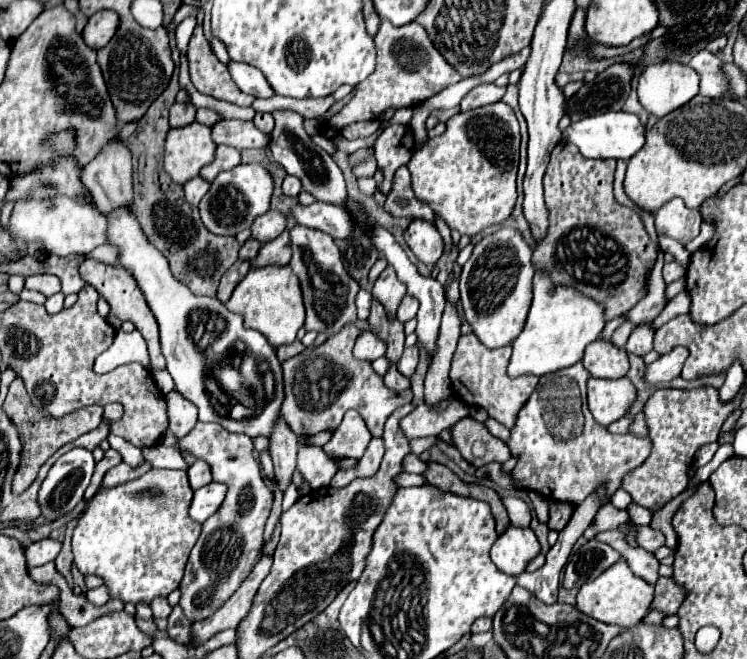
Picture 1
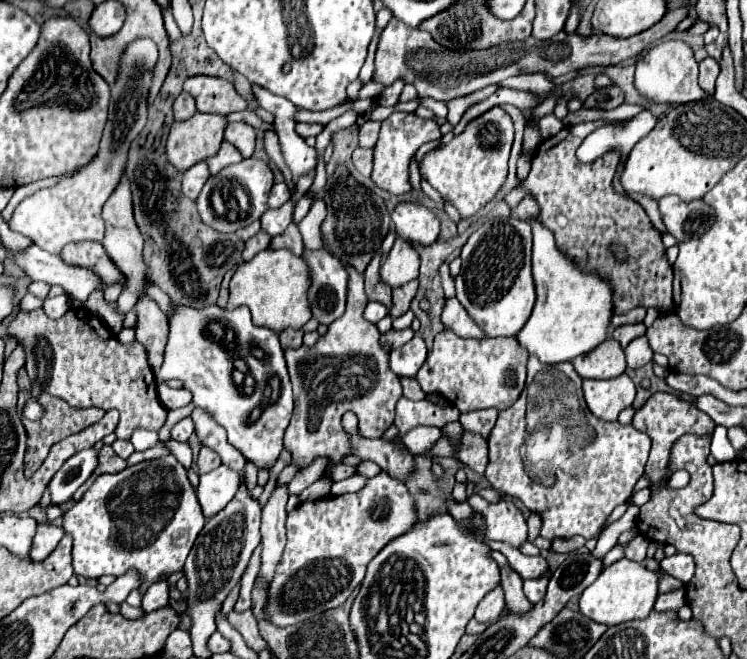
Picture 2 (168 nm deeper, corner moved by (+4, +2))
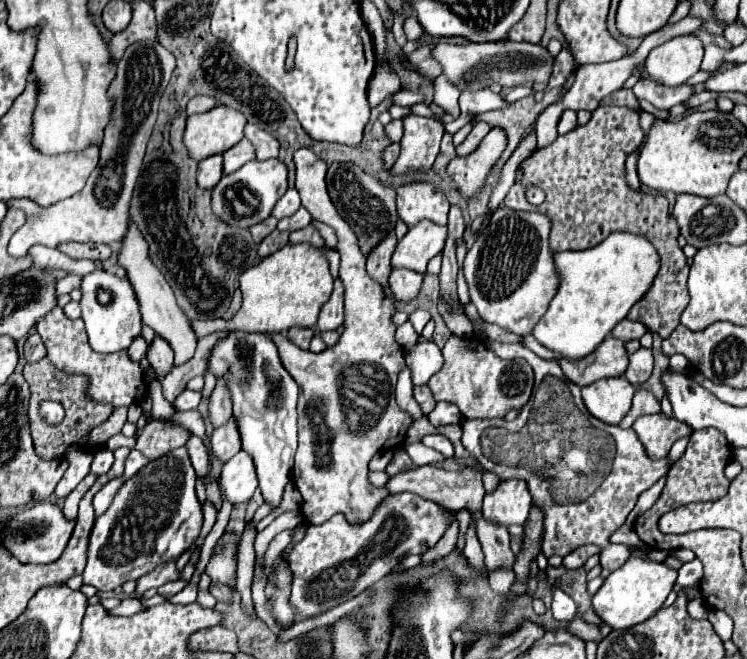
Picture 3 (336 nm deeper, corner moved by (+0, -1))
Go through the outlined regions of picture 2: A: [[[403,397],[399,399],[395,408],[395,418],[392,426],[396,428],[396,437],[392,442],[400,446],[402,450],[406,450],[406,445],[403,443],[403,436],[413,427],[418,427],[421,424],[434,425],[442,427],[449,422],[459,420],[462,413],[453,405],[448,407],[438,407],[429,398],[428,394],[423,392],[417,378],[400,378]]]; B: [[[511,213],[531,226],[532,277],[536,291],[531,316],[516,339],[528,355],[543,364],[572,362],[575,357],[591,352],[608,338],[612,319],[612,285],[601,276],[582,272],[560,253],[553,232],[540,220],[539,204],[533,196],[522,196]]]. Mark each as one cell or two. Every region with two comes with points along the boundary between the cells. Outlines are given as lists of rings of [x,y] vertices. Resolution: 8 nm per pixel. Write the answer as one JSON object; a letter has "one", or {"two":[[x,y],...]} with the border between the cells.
{"A":{"two":[[403,396],[413,400],[428,398]]},"B":"one"}

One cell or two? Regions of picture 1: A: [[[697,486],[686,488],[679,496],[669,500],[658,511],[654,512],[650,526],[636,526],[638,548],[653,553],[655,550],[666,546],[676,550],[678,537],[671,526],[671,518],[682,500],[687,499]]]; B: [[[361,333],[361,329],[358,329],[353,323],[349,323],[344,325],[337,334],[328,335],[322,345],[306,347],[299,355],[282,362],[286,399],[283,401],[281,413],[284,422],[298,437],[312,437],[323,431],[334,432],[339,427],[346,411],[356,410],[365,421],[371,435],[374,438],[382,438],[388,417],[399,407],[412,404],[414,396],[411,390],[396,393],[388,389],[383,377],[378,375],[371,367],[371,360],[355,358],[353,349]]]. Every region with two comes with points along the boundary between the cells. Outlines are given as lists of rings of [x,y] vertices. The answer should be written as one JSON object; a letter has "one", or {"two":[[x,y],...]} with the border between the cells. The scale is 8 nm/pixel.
{"A":{"two":[[650,527],[654,527],[664,534],[665,545]]},"B":"one"}

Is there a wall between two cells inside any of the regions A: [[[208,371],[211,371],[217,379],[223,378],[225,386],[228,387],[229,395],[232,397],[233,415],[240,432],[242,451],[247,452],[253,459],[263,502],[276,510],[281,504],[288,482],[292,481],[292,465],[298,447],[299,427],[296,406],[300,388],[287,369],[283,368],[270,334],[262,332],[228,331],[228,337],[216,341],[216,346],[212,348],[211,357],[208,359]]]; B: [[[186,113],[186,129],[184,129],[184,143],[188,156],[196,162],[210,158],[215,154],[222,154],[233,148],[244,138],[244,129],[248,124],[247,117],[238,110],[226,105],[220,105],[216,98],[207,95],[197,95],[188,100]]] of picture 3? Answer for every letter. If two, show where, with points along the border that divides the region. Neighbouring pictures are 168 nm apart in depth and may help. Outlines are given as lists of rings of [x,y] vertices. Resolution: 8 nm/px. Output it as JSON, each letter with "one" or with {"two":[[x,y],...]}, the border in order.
{"A":"one","B":{"two":[[218,104],[206,111],[192,113],[188,116]]}}

